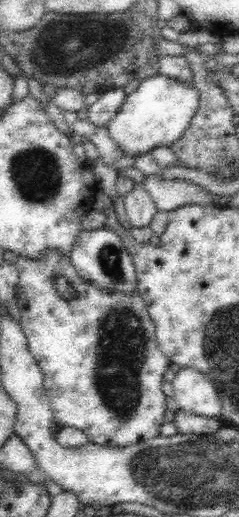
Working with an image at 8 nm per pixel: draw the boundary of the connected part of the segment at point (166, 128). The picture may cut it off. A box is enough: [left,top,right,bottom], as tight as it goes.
[106,74,199,158]

